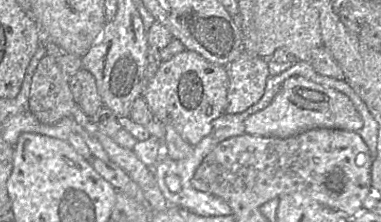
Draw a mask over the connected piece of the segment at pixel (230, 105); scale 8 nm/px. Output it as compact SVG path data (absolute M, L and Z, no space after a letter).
M241 52L226 66L228 77L225 113L242 113L263 96L269 78L268 59Z

